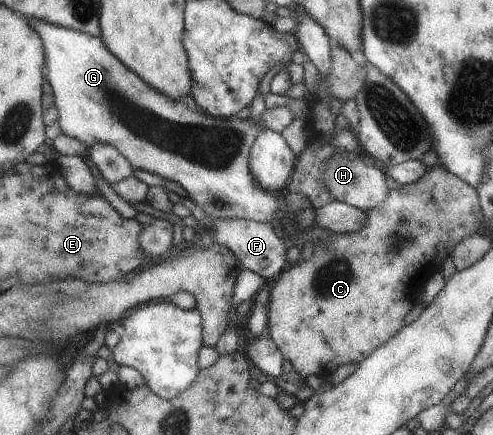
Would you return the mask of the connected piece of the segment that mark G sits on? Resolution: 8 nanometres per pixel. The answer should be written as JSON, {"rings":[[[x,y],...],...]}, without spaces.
{"rings":[[[28,19],[32,29],[41,37],[45,53],[44,79],[51,87],[53,105],[58,115],[61,133],[85,143],[88,147],[98,142],[111,145],[126,158],[133,169],[142,169],[159,175],[164,180],[174,181],[184,189],[186,196],[206,217],[240,218],[253,222],[280,223],[276,212],[283,207],[284,197],[263,190],[248,167],[247,157],[254,138],[262,130],[281,131],[292,121],[291,113],[284,105],[264,108],[258,118],[237,118],[236,115],[217,118],[192,111],[185,103],[163,96],[152,89],[143,79],[125,68],[101,42],[82,32],[66,29],[50,22]]]}

